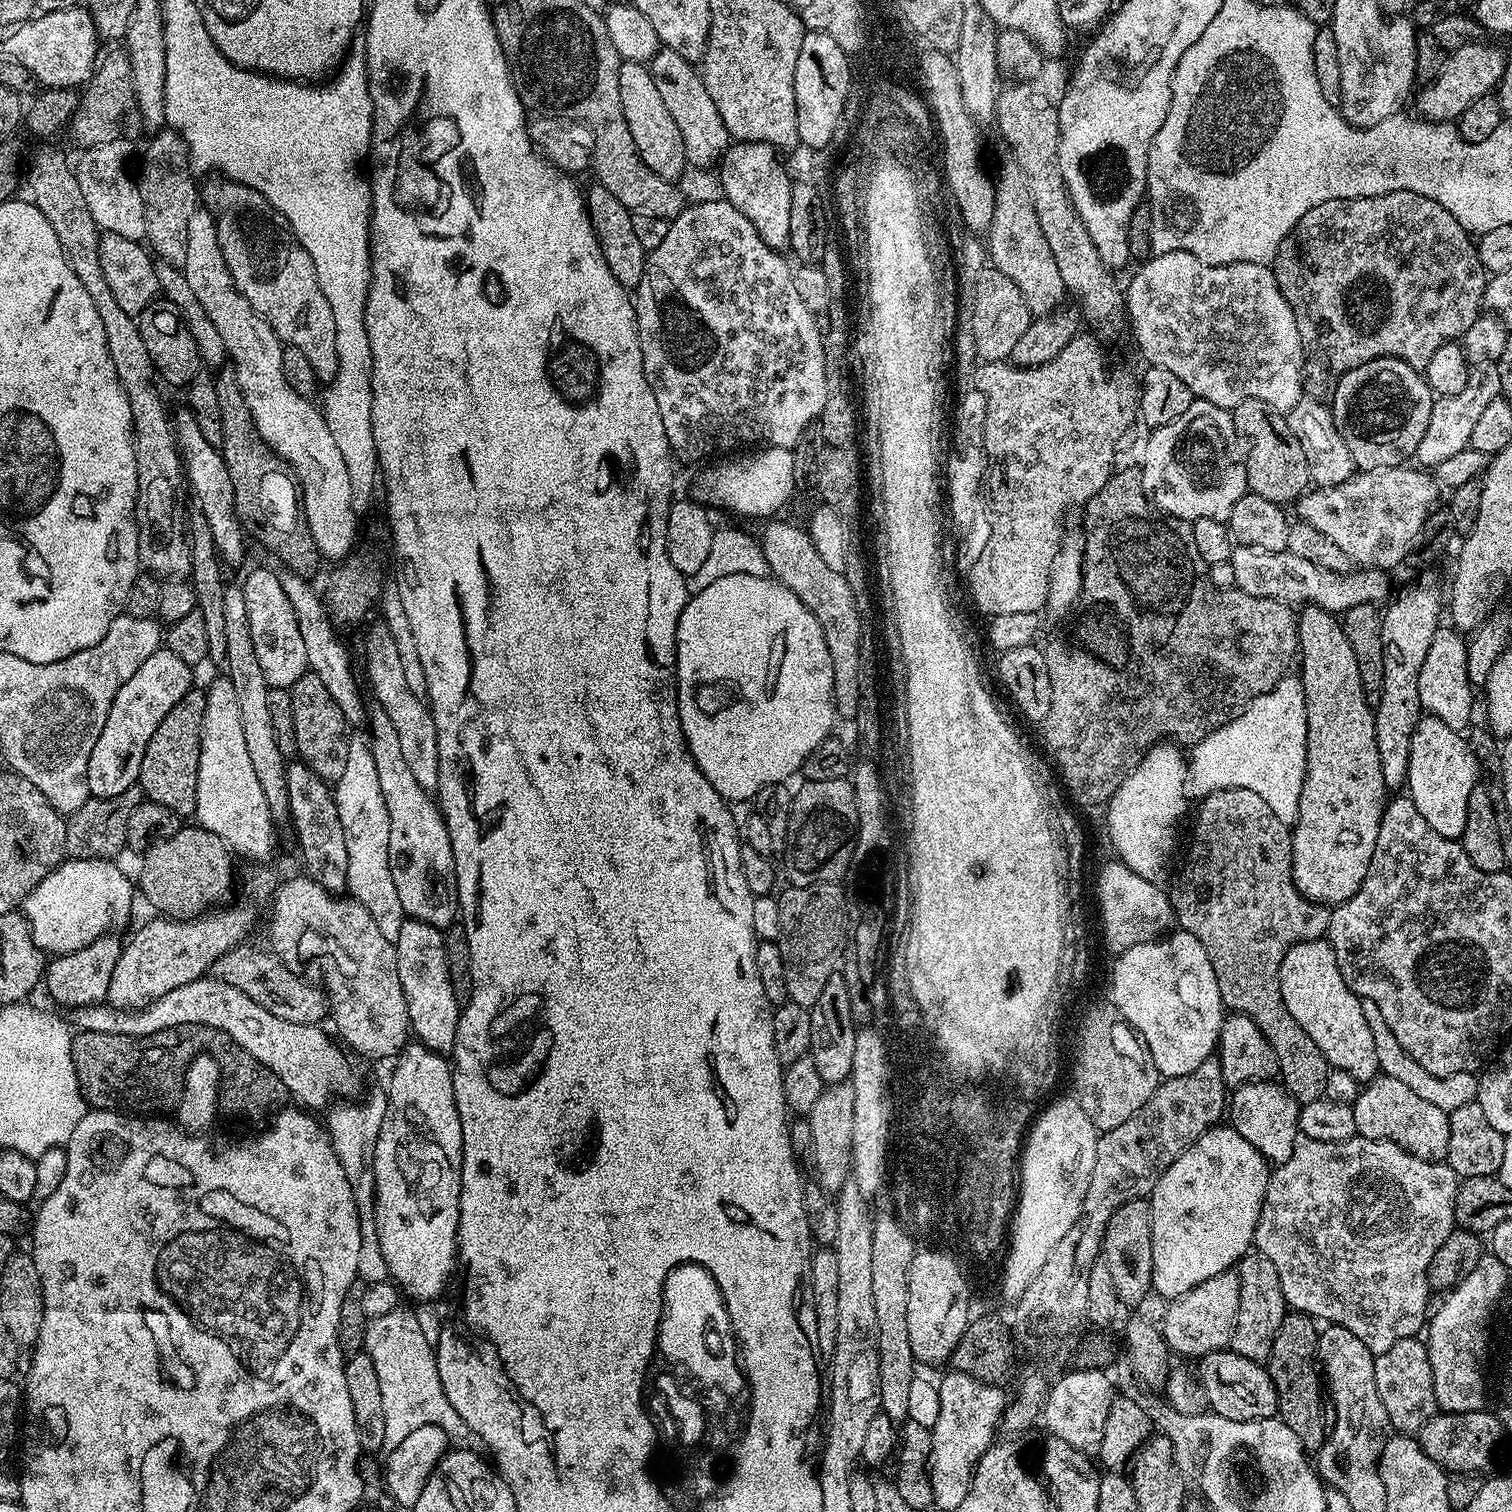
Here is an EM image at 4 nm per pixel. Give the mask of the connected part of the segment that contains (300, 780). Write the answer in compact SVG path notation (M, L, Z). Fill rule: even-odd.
M292 762L286 767L288 779L288 814L290 828L296 831L296 844L300 847L300 860L304 863L303 871L317 880L327 892L340 894L346 888L346 834L338 818L338 806L329 781L318 778L310 766L303 762Z

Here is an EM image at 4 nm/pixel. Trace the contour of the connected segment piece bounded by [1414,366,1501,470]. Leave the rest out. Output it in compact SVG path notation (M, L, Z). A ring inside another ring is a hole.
M1473 367L1468 374L1466 390L1461 390L1459 394L1453 396L1433 399L1430 426L1426 426L1426 434L1422 434L1422 442L1418 442L1415 463L1432 470L1454 454L1467 449L1470 445L1470 434L1474 431L1478 417L1485 412L1486 406L1490 406L1490 402L1499 399L1501 399L1500 375L1496 367Z

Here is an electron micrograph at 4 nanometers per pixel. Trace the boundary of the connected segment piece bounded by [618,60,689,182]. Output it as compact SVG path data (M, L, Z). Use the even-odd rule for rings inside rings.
M625 60L618 70L619 97L622 98L622 111L626 123L630 126L631 137L638 148L642 161L654 174L676 182L683 174L684 168L689 167L686 158L686 146L682 146L682 134L670 115L670 109L662 103L662 97L654 84L647 63Z

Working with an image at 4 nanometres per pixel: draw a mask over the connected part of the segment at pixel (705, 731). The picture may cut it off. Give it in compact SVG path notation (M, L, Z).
M726 574L726 578L718 578L718 582L710 582L710 586L706 586L706 590L689 595L688 604L682 610L682 614L678 618L678 630L676 631L676 705L678 706L678 718L680 725L684 731L684 741L688 744L690 754L694 758L694 762L698 766L698 770L702 770L702 774L706 778L706 782L710 782L710 786L714 786L714 790L718 790L718 794L725 802L733 802L732 800L748 800L759 797L760 792L771 784L778 784L787 781L787 776L792 776L801 771L806 762L806 758L810 754L810 750L814 750L814 746L818 746L818 742L829 739L833 735L832 719L837 719L838 713L836 705L832 698L834 690L834 666L830 666L830 650L826 646L826 638L822 634L822 626L818 622L816 615L804 605L802 598L798 596L795 590L788 588L779 580L771 575L767 576L751 576L750 574Z

